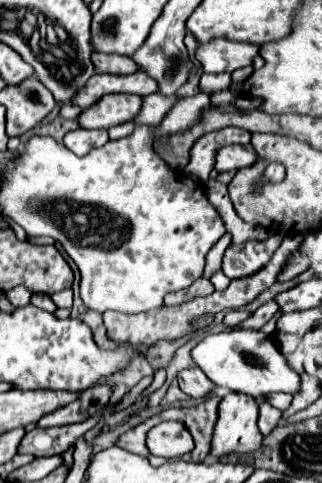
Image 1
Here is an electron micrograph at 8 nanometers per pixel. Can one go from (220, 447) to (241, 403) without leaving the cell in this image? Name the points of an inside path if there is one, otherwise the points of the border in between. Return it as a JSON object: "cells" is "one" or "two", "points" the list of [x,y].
{"cells":"one","points":[[236,425]]}

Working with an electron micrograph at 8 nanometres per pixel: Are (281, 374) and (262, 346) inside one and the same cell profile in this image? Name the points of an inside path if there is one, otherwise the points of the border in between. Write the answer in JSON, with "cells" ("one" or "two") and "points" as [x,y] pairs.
{"cells":"one","points":[[274,360]]}

